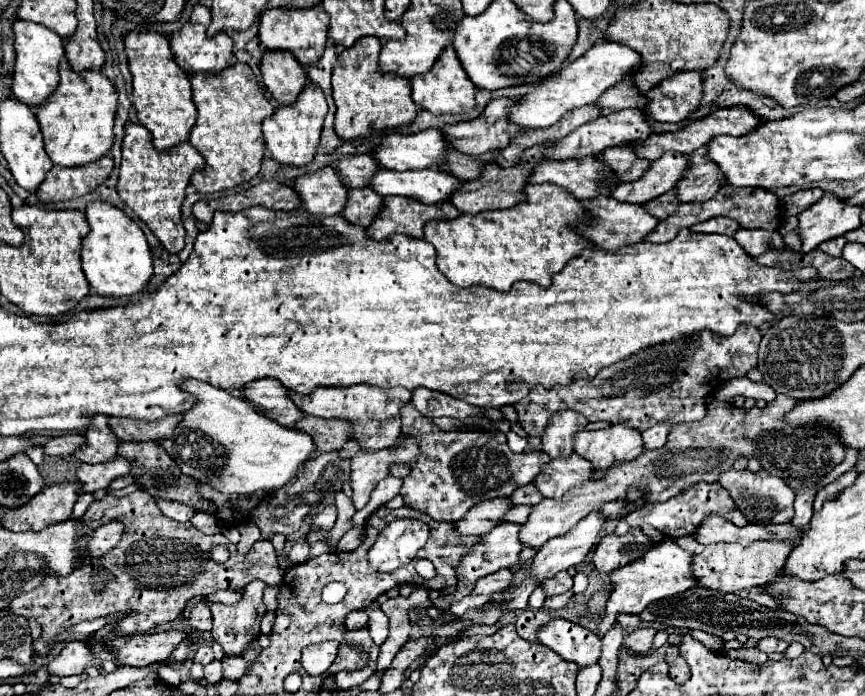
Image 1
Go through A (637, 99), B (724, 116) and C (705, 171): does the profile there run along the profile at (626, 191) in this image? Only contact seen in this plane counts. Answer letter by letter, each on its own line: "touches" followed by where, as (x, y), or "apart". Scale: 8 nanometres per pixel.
A: apart
B: touches (667, 152)
C: touches (683, 173)

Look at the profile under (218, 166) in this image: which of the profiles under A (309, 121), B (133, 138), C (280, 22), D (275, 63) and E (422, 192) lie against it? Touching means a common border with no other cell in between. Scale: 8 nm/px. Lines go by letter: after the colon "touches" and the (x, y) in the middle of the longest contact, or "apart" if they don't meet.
A: touches (261, 128)
B: touches (202, 157)
C: apart
D: touches (267, 93)
E: apart

